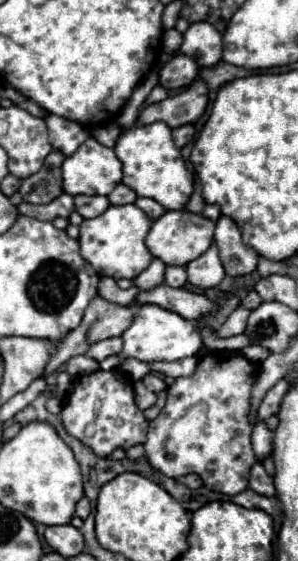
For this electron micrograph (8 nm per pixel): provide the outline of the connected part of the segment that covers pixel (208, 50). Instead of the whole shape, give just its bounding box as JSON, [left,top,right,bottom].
[178,23,222,67]

